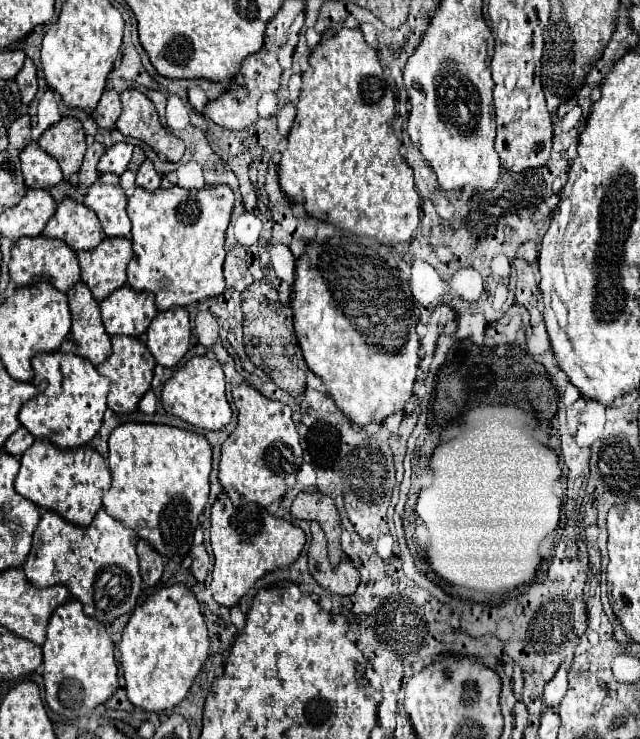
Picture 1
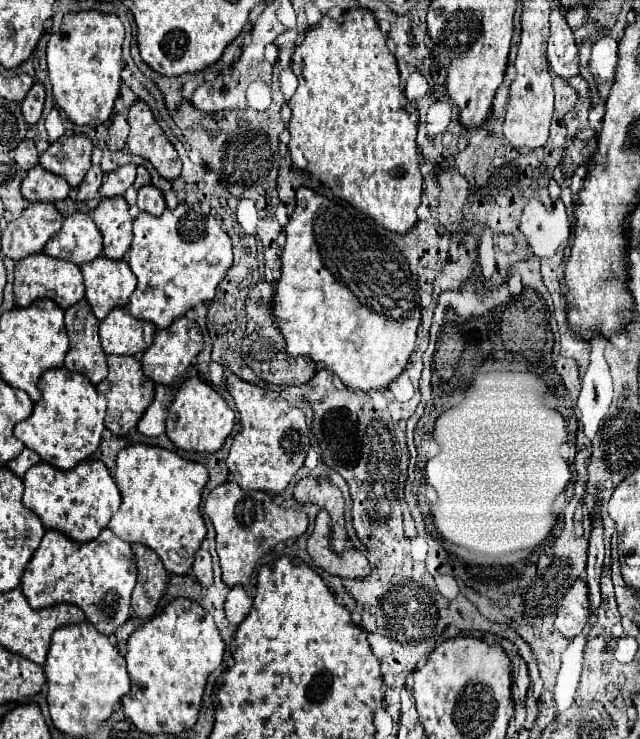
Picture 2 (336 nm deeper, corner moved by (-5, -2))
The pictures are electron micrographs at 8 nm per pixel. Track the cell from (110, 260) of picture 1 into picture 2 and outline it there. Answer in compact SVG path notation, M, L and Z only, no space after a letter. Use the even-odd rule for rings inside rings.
M104 255L96 257L96 261L82 263L80 271L84 275L84 285L86 285L86 301L90 303L94 315L102 321L114 307L124 307L130 299L130 295L136 289L136 277L128 263L124 259L108 259Z

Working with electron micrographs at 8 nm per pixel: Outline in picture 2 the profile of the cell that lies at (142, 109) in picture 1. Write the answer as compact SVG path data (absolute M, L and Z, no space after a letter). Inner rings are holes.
M136 101L130 107L128 123L130 135L126 143L130 153L148 159L164 179L176 179L182 171L182 161L144 101Z

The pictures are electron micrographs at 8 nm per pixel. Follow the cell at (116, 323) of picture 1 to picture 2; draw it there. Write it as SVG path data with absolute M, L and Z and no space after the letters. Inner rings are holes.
M124 307L112 309L104 321L100 321L100 339L102 339L102 349L108 355L142 355L150 343L154 341L156 325L150 321L142 321L132 317Z

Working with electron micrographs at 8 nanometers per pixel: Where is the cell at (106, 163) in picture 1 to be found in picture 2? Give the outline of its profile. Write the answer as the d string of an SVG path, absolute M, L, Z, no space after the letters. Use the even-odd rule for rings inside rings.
M132 163L106 173L102 189L100 189L100 197L124 195L124 191L134 183L134 177L136 177L136 165L132 165Z

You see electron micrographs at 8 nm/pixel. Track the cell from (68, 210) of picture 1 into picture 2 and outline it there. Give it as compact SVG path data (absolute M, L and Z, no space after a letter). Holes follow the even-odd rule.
M72 213L64 219L62 229L46 243L44 253L82 265L102 255L102 249L102 233L94 221L86 213Z

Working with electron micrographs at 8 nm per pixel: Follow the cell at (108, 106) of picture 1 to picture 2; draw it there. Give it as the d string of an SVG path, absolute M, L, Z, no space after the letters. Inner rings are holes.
M116 113L110 121L110 127L108 127L108 137L106 137L106 145L110 151L120 151L126 143L126 137L128 137L128 121L126 121L126 115L122 113Z

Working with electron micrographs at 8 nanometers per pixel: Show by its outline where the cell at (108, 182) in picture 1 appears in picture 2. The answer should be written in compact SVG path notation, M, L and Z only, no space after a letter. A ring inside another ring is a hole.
M124 197L102 199L92 211L92 219L104 235L104 255L122 259L132 243L132 217Z

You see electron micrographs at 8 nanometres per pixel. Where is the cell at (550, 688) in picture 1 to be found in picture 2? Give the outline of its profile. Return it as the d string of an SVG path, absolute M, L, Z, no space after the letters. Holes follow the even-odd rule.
M578 579L560 605L560 615L556 617L556 627L564 635L564 639L572 641L586 629L588 621L590 621L588 587Z

